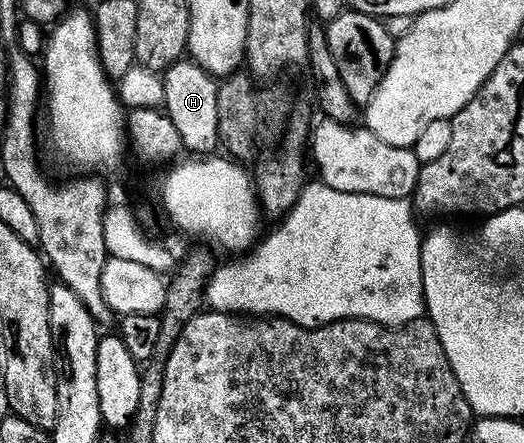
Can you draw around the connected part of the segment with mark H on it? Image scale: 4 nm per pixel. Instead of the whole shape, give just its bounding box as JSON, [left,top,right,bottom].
[162,59,220,155]

